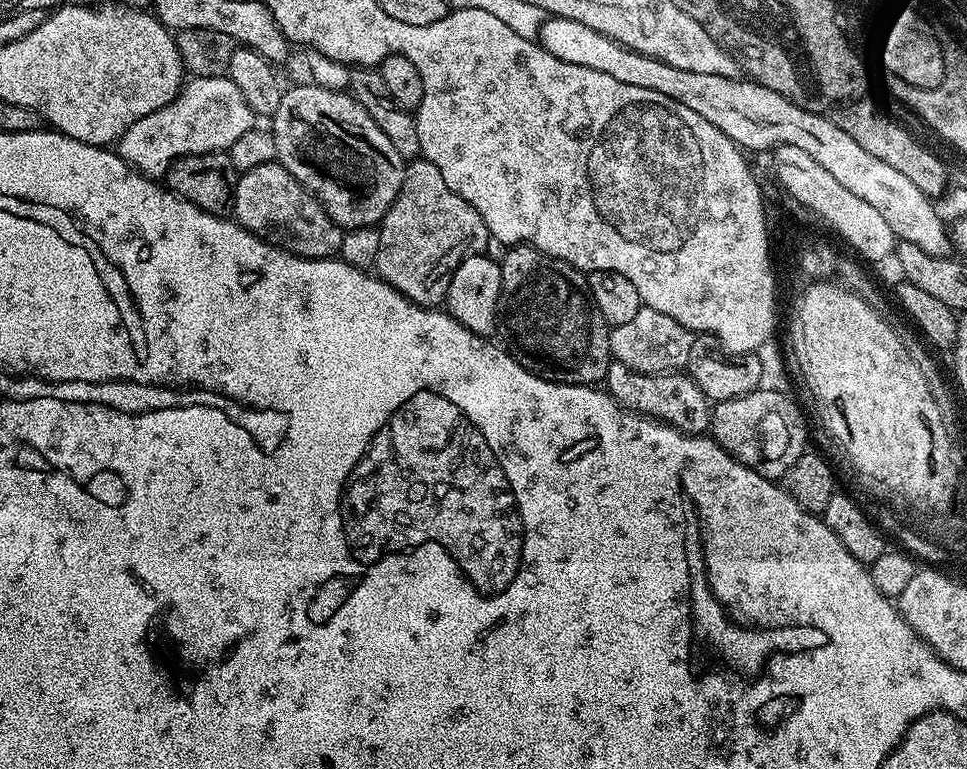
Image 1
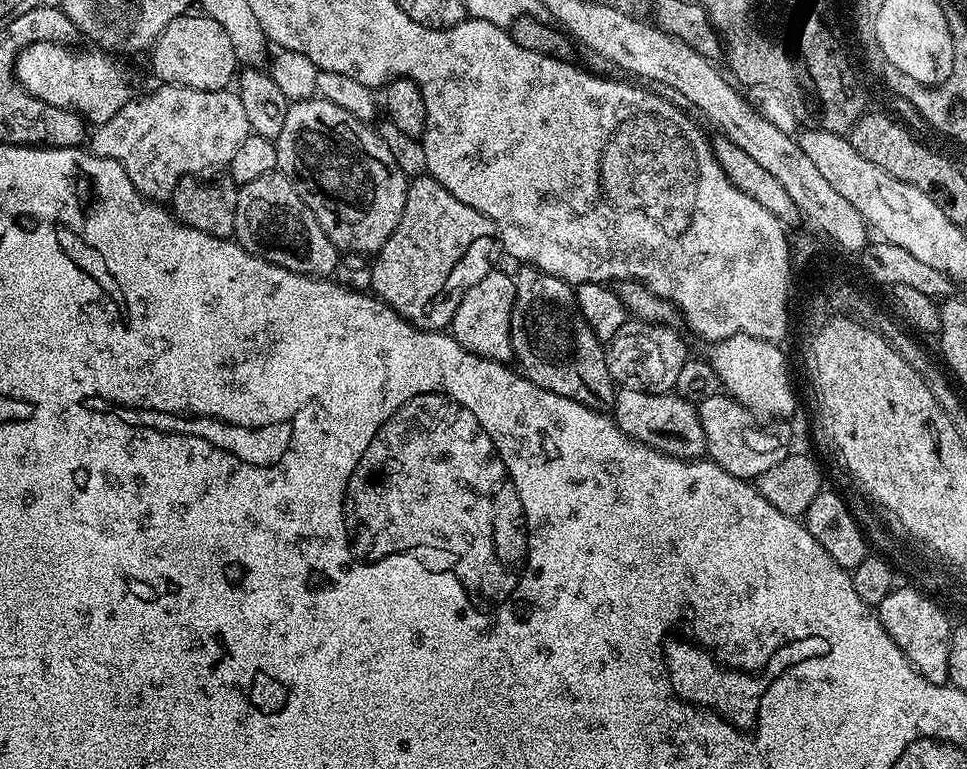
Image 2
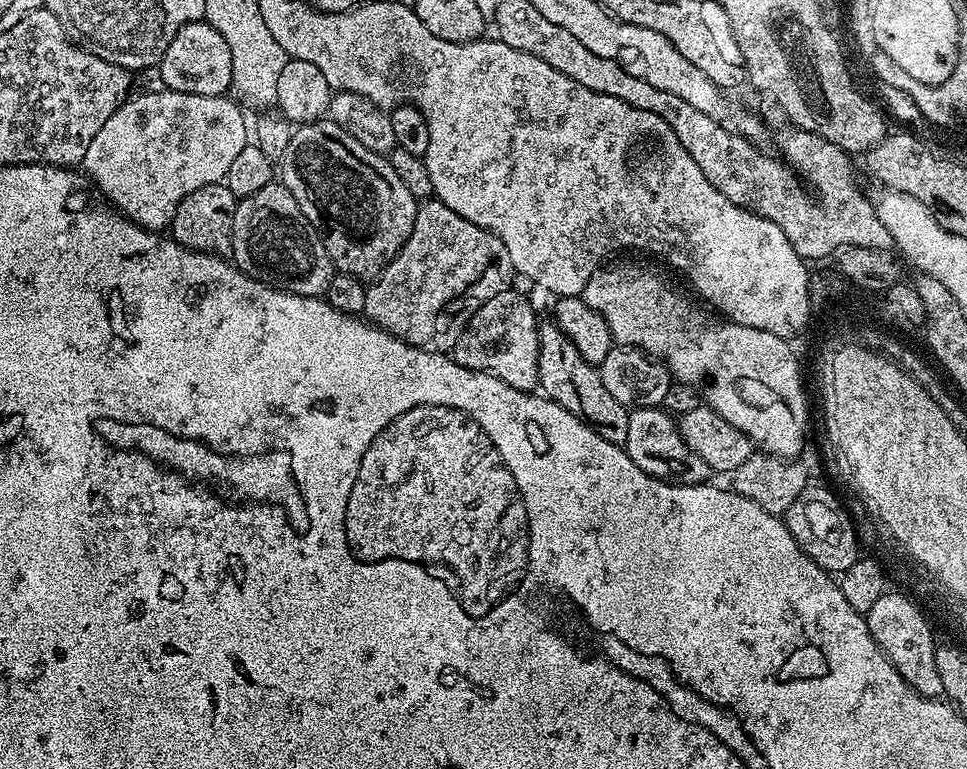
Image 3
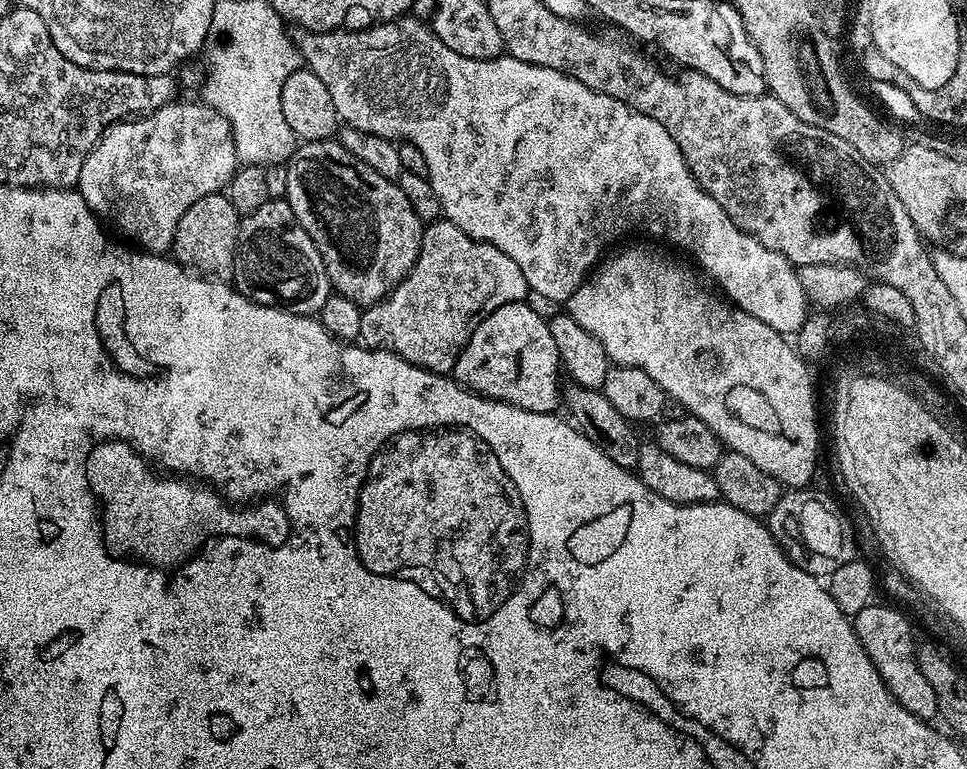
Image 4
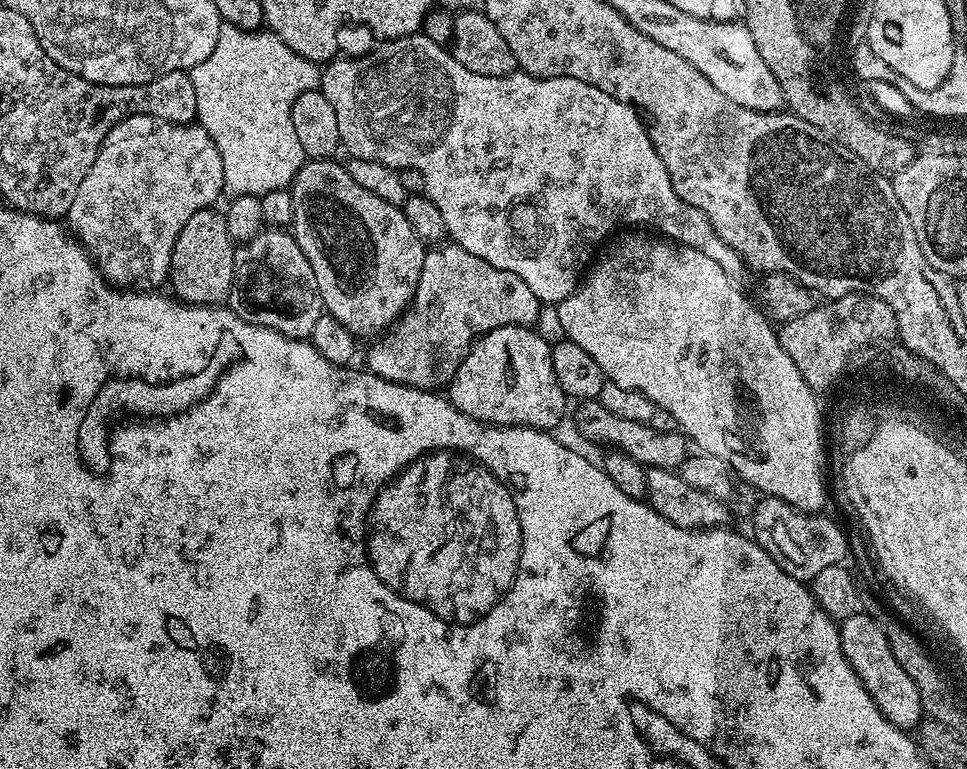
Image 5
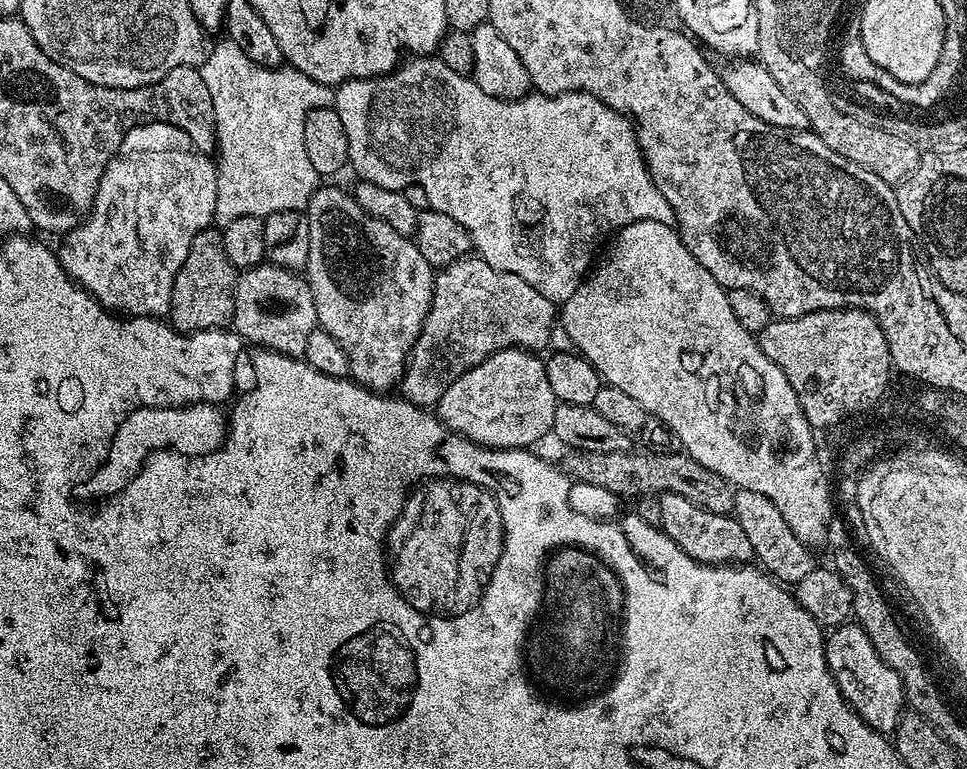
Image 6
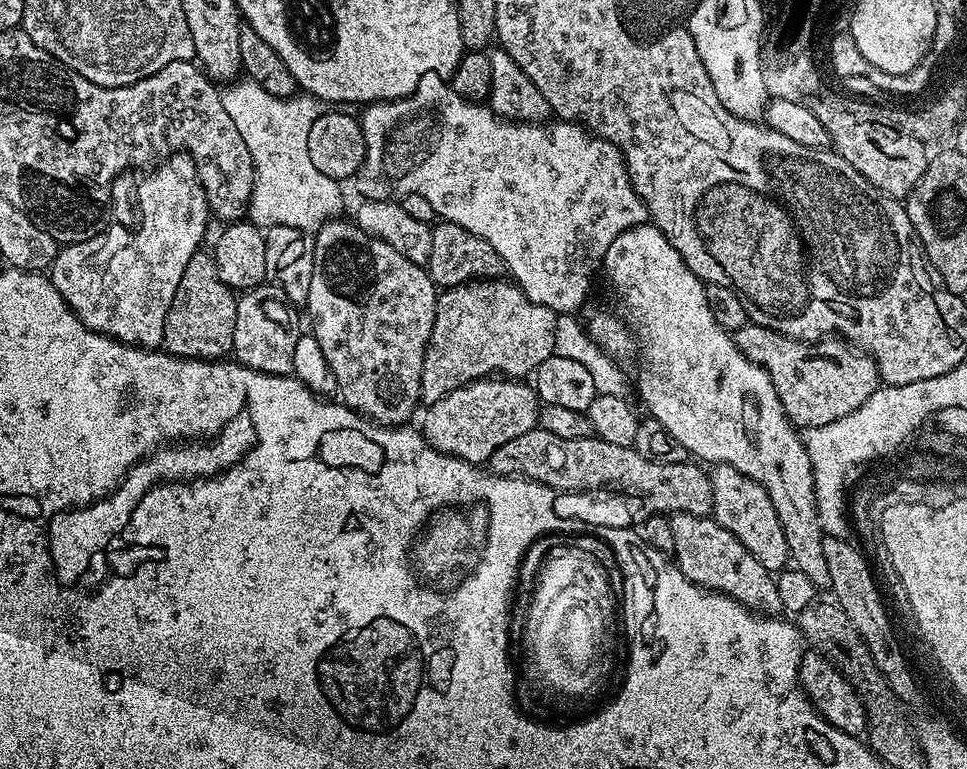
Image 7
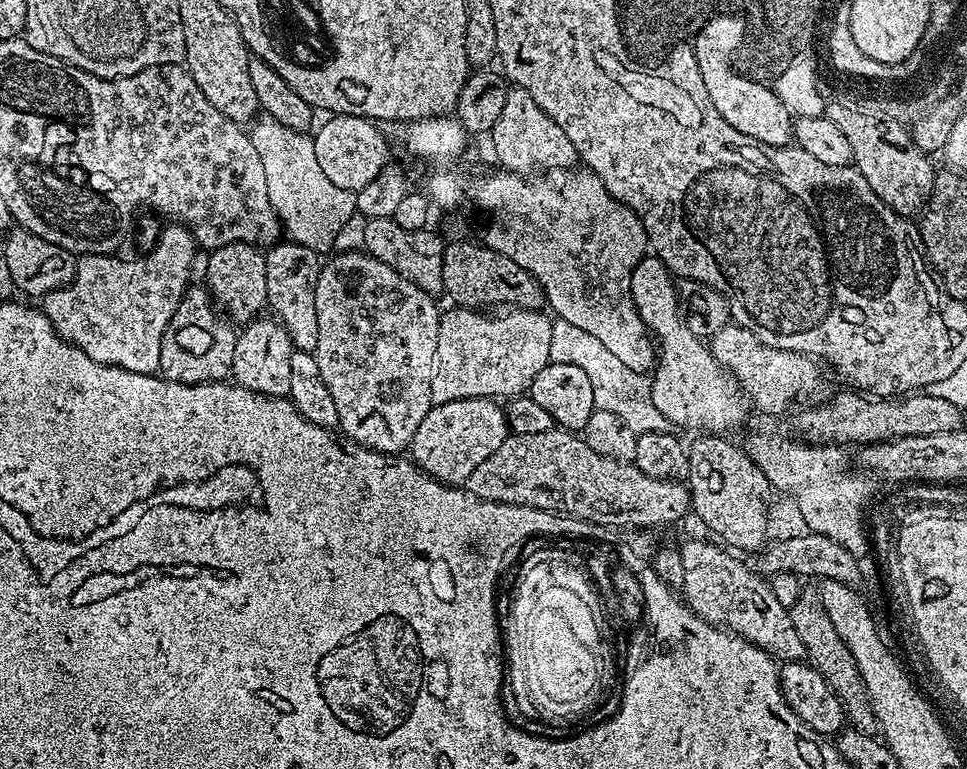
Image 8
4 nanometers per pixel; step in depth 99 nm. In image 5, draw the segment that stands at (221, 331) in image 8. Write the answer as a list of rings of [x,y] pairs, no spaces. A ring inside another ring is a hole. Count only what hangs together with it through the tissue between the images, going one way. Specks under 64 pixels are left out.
[[[215,207],[198,210],[198,214],[194,214],[194,218],[190,218],[186,226],[182,226],[182,234],[178,234],[174,242],[171,291],[175,299],[183,300],[185,304],[220,306],[227,301],[232,289],[237,245],[230,238],[227,215],[223,211],[216,211]]]

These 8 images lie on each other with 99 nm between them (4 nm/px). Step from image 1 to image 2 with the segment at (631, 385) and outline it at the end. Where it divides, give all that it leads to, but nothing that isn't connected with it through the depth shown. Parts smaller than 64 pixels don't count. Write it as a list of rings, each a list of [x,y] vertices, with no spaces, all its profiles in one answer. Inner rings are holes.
[[[620,388],[610,415],[630,438],[667,456],[679,460],[698,460],[708,451],[699,407],[672,392],[639,392],[633,388]]]

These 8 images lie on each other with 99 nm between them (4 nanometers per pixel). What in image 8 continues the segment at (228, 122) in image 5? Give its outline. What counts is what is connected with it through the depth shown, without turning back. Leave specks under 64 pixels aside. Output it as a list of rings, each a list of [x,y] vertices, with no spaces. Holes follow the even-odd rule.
[[[260,118],[251,125],[250,135],[254,150],[258,150],[258,158],[262,158],[270,206],[274,206],[277,216],[286,225],[287,235],[317,254],[328,252],[338,230],[357,211],[356,193],[339,189],[326,178],[318,166],[313,137],[308,132],[295,132],[290,130],[290,126],[282,126],[282,122]]]

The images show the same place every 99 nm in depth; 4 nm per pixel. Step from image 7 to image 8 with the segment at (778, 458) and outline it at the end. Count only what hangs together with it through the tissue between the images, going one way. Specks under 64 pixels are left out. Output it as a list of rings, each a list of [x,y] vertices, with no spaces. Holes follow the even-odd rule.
[[[645,255],[636,264],[630,281],[630,294],[642,322],[658,341],[658,363],[651,377],[652,401],[658,410],[662,410],[664,417],[673,425],[689,424],[692,428],[700,427],[700,430],[715,429],[712,427],[724,419],[738,419],[740,412],[736,409],[737,393],[733,385],[712,357],[709,345],[701,337],[692,334],[682,319],[676,284],[663,262],[655,255]]]

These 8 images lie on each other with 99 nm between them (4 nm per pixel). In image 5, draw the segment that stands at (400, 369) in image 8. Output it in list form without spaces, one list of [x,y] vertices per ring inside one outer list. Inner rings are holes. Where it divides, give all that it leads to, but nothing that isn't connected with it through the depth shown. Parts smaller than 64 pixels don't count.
[[[305,159],[290,185],[294,206],[290,228],[314,270],[325,313],[338,318],[357,338],[375,338],[408,309],[422,274],[426,245],[406,222],[401,205],[370,194],[337,160]]]

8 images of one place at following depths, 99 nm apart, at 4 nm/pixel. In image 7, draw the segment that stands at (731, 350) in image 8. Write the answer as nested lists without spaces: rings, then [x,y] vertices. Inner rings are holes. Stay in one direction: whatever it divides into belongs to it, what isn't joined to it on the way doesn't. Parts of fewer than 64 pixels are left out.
[[[749,322],[735,332],[734,339],[738,350],[742,350],[742,354],[746,354],[750,362],[762,366],[766,374],[770,374],[785,414],[800,430],[826,426],[830,422],[838,422],[838,418],[846,418],[846,414],[854,414],[854,410],[858,410],[858,406],[862,406],[882,384],[876,361],[867,352],[849,344],[843,338],[825,338],[815,342],[795,340],[766,326]]]

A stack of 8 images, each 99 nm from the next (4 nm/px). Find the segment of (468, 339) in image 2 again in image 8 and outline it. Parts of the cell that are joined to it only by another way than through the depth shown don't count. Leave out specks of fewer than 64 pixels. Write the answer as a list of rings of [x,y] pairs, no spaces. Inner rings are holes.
[[[462,398],[458,402],[446,402],[445,404],[433,404],[432,409],[422,418],[422,423],[418,425],[418,431],[414,433],[410,445],[410,459],[426,474],[430,474],[440,484],[449,486],[467,485],[470,474],[474,474],[474,469],[481,462],[486,462],[502,442],[510,434],[508,417],[505,409],[500,408],[495,399],[492,398]]]

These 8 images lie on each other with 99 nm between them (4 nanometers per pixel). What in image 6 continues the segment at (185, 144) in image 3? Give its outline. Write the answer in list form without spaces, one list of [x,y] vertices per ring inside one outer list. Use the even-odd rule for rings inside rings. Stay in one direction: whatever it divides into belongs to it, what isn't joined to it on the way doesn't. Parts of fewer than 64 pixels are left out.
[[[156,148],[153,152],[132,152],[129,156],[117,154],[112,157],[112,161],[106,166],[102,178],[98,182],[96,197],[92,203],[92,210],[84,217],[84,221],[76,228],[71,228],[69,232],[63,233],[64,240],[58,247],[58,255],[62,270],[72,279],[75,284],[91,292],[92,296],[102,305],[116,314],[130,316],[155,316],[164,318],[168,316],[168,307],[170,298],[174,290],[174,278],[178,270],[182,270],[182,262],[186,262],[186,254],[190,254],[190,246],[194,234],[198,234],[203,228],[209,227],[213,223],[216,215],[216,195],[218,194],[218,182],[216,174],[217,165],[214,163],[211,155],[205,154],[199,150],[187,152],[184,148]]]

